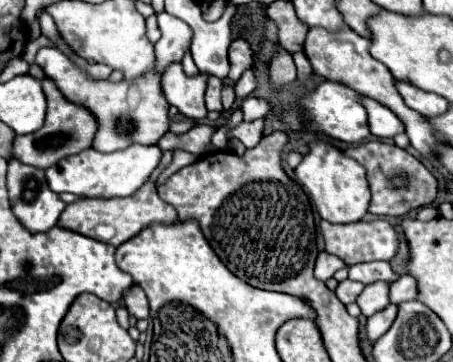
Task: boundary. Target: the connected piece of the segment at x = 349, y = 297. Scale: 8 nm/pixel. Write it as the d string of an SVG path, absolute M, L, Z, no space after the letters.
M344 280L344 282L340 282L338 288L336 288L336 296L338 296L338 300L340 300L342 304L350 304L350 302L356 302L358 294L362 292L362 288L364 288L364 284L360 284L360 282Z

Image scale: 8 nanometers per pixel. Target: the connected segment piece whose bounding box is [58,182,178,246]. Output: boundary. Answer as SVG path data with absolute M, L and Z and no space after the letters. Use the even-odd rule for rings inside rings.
M146 182L144 186L140 186L140 190L136 190L136 194L128 198L86 198L68 204L58 220L58 226L86 234L100 242L108 242L112 246L120 246L122 242L130 240L132 236L140 234L144 228L152 224L176 224L176 222L178 222L176 210L168 206L164 200L160 200L156 186L152 182ZM104 228L110 228L110 236L104 236Z

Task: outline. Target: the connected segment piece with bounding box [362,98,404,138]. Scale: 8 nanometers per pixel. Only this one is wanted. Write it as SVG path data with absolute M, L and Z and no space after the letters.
M364 98L362 104L368 110L368 124L370 132L380 138L394 138L404 130L404 124L398 120L394 112L390 112L386 106L380 106L372 98Z

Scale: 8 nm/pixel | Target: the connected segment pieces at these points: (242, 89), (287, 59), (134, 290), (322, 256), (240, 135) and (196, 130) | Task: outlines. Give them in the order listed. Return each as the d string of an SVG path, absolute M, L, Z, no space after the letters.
M244 70L244 74L240 76L240 80L234 86L236 98L246 98L254 88L256 88L256 76L254 76L254 72L252 70Z
M281 47L272 57L269 72L271 80L275 85L285 85L297 78L296 66L292 55Z
M132 286L126 296L124 296L126 308L130 314L134 314L136 318L148 318L148 298L144 294L144 290L140 286Z
M322 250L318 254L318 260L316 260L316 268L314 268L314 276L322 282L326 282L328 278L334 276L336 270L344 268L344 262L340 262L340 258L336 258L334 254L326 254L326 250Z
M258 118L254 122L242 122L236 126L236 130L230 132L230 136L242 140L246 148L254 148L262 138L262 126L264 126L264 118Z
M198 122L186 134L182 134L182 136L174 136L174 134L166 132L160 138L158 146L162 150L186 150L186 152L192 152L196 156L202 156L206 152L208 144L210 144L210 138L212 138L214 132L216 132L216 126Z

